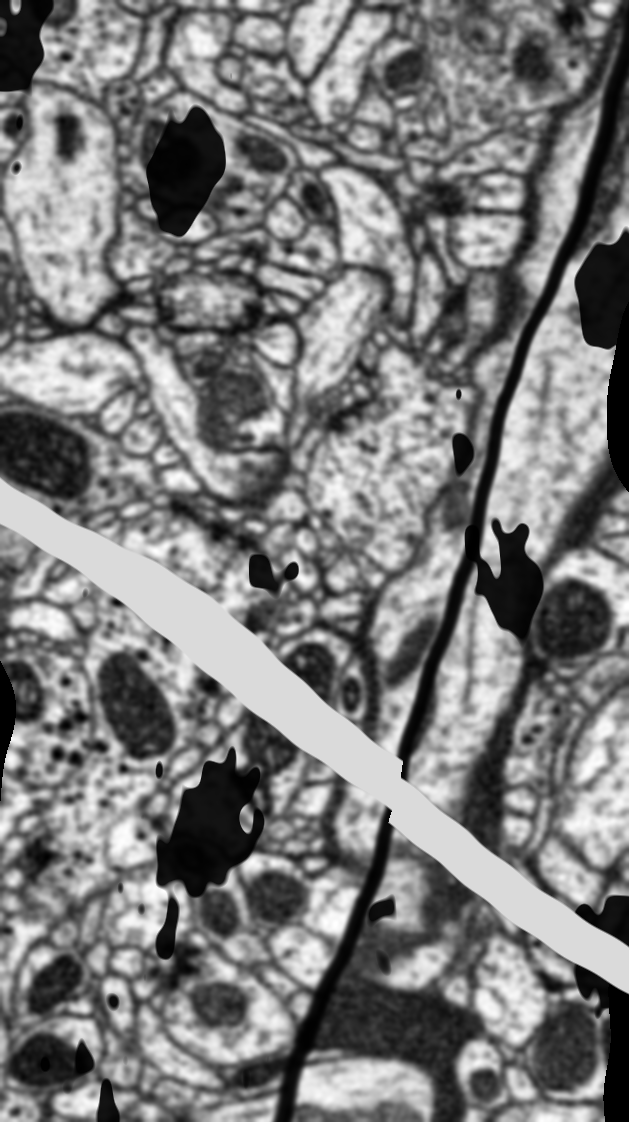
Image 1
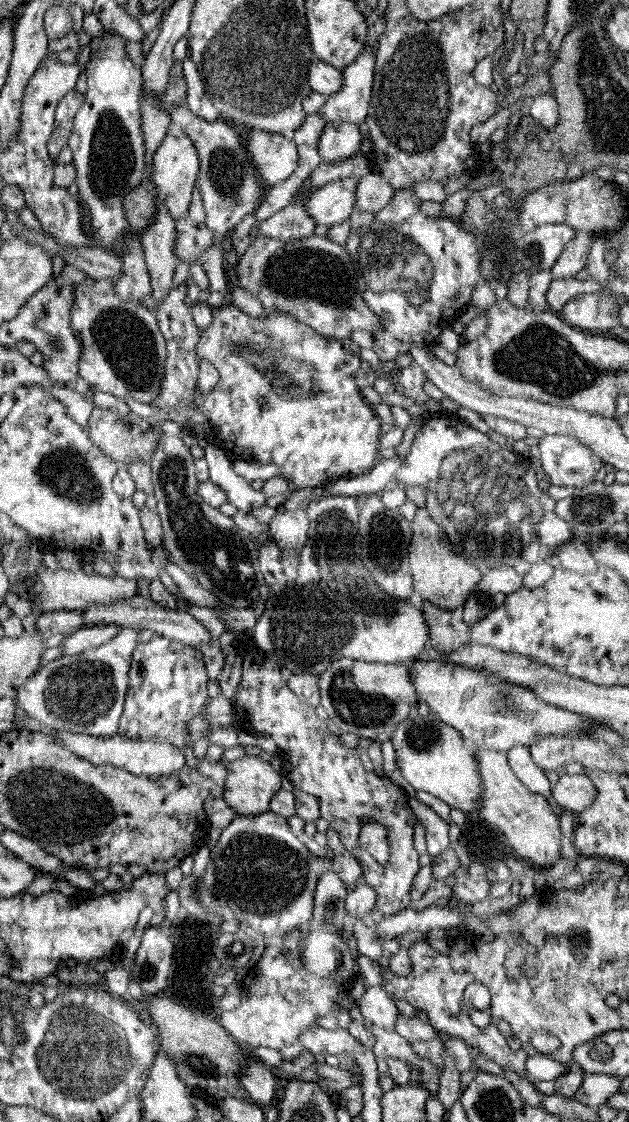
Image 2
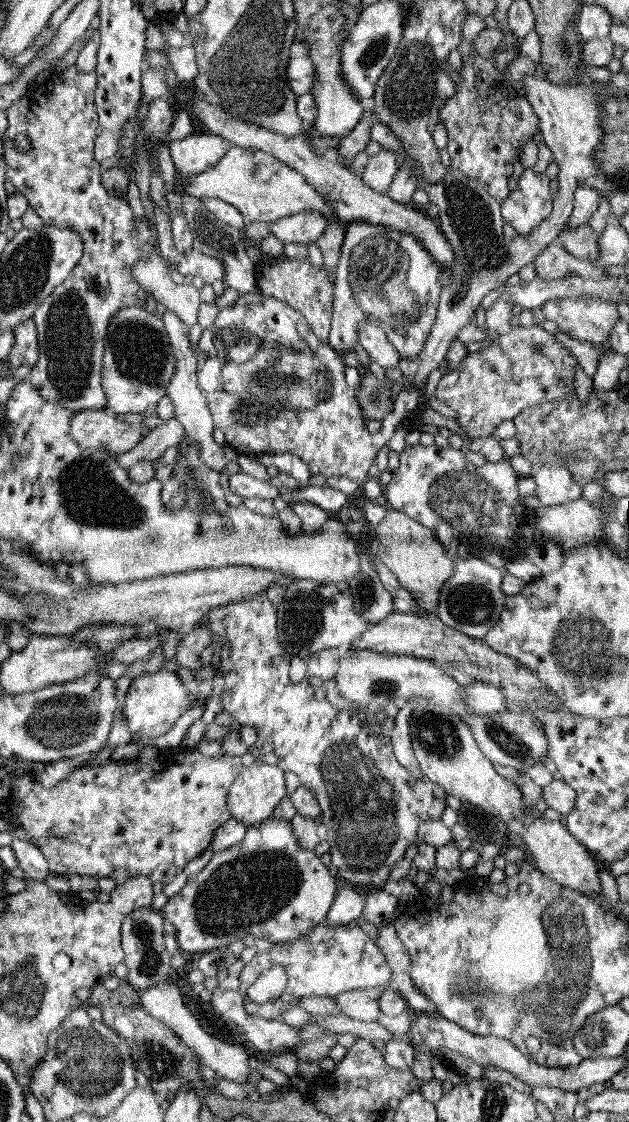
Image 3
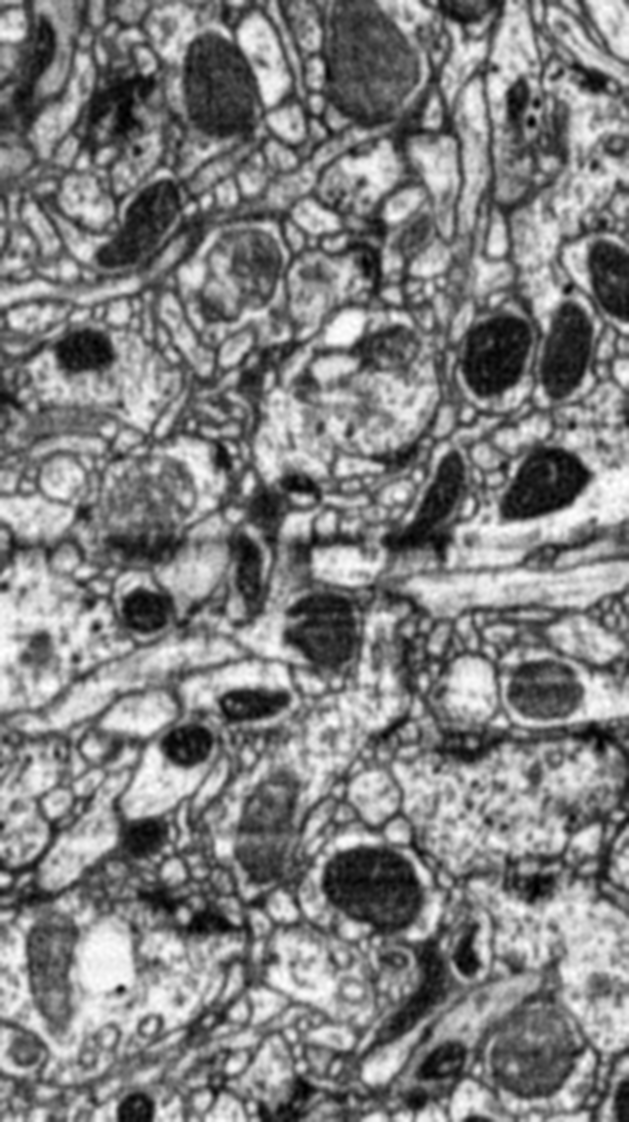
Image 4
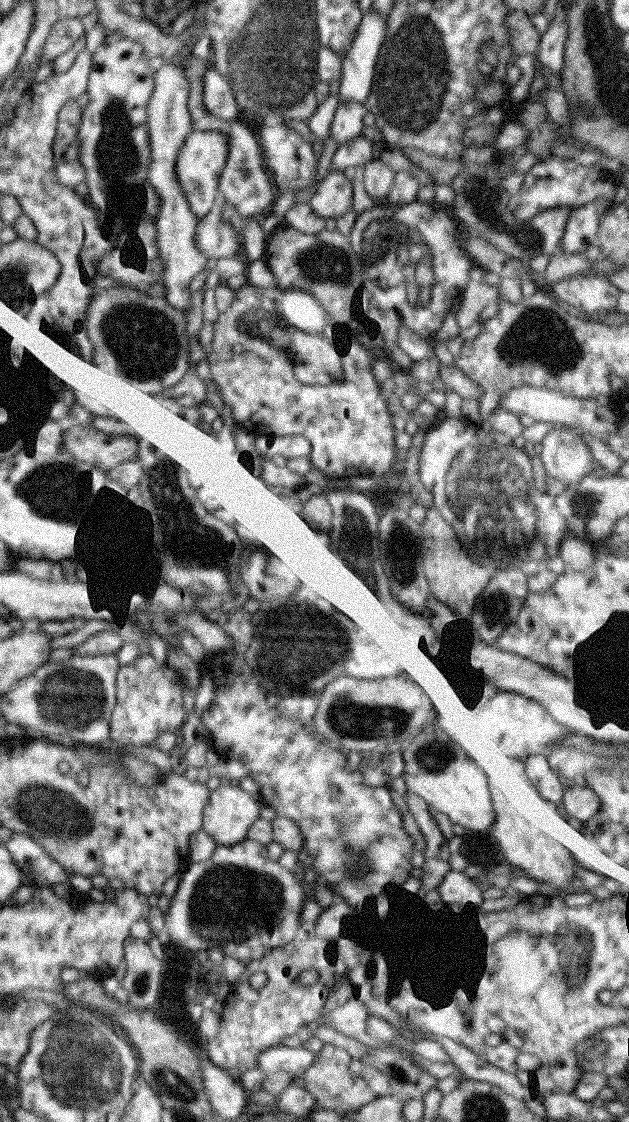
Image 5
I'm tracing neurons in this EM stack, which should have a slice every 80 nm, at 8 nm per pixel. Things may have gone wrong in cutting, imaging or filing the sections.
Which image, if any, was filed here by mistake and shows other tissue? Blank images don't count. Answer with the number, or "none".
1

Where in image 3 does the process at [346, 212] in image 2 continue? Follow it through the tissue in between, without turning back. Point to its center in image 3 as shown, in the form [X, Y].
[305, 228]

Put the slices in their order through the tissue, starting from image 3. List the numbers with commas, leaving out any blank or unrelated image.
3, 4, 5, 2

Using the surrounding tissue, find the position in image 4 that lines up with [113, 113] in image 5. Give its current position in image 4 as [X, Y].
[519, 107]

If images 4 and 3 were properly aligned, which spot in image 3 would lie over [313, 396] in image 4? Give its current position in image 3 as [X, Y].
[315, 396]

